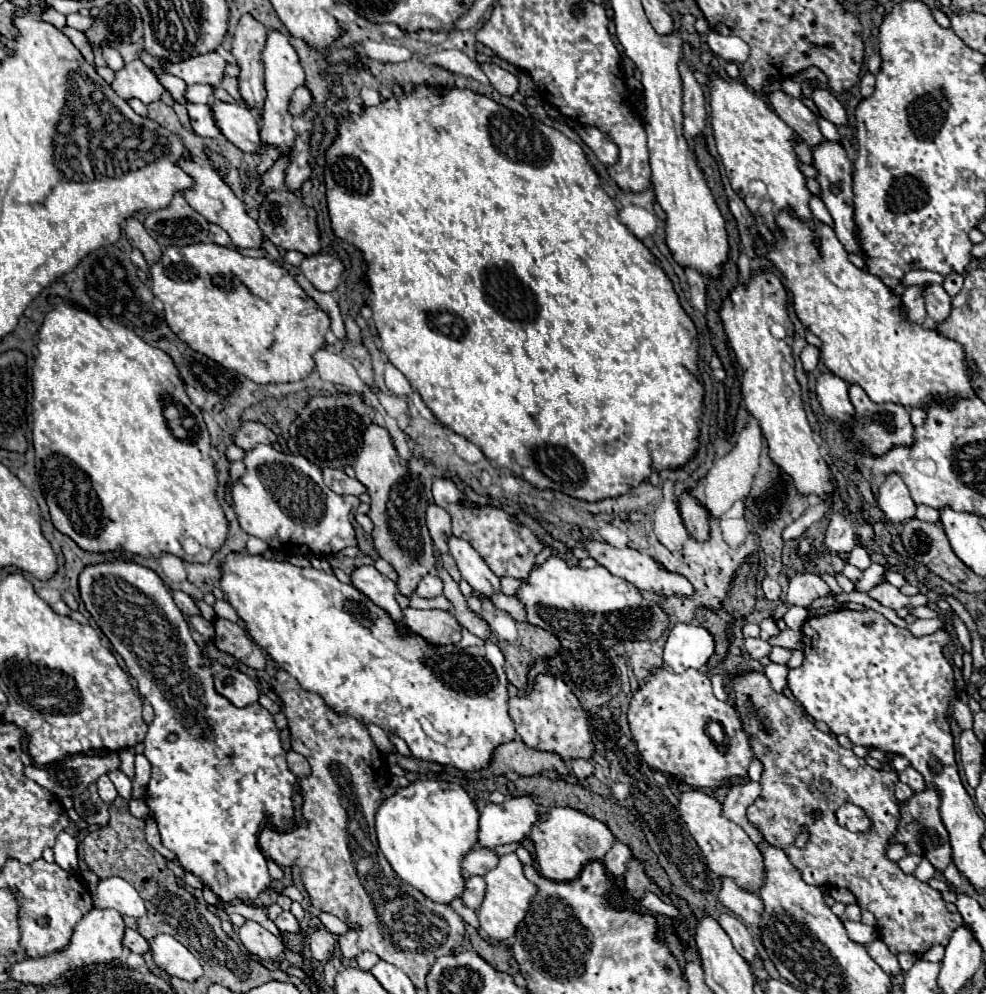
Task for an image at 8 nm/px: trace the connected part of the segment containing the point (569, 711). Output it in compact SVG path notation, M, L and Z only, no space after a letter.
M540 674L534 682L532 692L518 696L518 698L510 698L508 714L512 722L516 724L518 736L532 750L556 752L566 762L570 762L572 758L580 758L580 756L590 758L590 754L594 754L594 744L590 738L586 712L578 706L578 698L574 698L572 690L560 678Z

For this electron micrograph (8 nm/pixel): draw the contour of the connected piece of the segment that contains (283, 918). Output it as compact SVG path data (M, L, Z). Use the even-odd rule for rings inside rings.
M282 912L274 924L280 928L280 932L300 932L300 922L294 918L292 912Z

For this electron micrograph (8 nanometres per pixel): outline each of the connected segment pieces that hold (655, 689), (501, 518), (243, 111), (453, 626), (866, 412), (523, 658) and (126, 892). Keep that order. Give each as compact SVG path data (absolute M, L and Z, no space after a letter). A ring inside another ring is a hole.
M660 668L656 672L652 672L646 686L640 688L630 702L628 722L630 722L630 730L634 734L634 740L638 742L638 750L642 754L642 758L654 770L668 772L674 778L678 778L690 786L696 786L696 788L718 788L718 786L722 786L722 782L730 780L732 776L744 778L748 772L748 764L754 756L752 746L750 746L750 736L744 732L738 712L732 708L732 704L720 702L714 696L710 678L700 670L686 670L682 674L676 674L666 668ZM710 720L714 720L722 726L722 730L726 734L726 746L716 746L710 740L710 736L706 734L706 726Z
M440 478L432 484L434 502L444 510L448 510L448 514L452 516L454 536L466 540L486 560L486 564L494 570L494 574L526 578L530 574L530 568L534 566L534 556L544 548L540 540L526 526L512 520L512 516L508 516L504 510L498 510L494 506L468 508L462 502L456 502L456 492L460 492L460 488L452 480Z
M214 102L214 118L218 118L218 128L222 130L222 134L242 152L250 152L256 154L262 148L262 140L260 140L260 124L258 118L248 110L246 104L228 104L228 102Z
M406 608L400 624L416 634L422 634L422 638L426 638L430 644L458 644L462 638L462 626L450 610Z
M850 386L850 400L856 408L854 416L854 438L856 442L866 444L868 452L874 456L882 456L896 446L912 446L914 440L914 426L910 422L910 414L904 406L898 404L874 404L868 394L860 386Z
M482 598L482 604L484 604L484 616L482 618L490 624L490 630L496 636L496 642L502 648L504 658L506 658L506 666L504 666L506 676L508 676L510 684L514 684L520 692L524 692L528 688L528 672L534 666L534 662L542 660L542 658L554 658L560 650L560 640L554 634L550 634L548 630L542 630L542 628L532 626L528 622L524 622L524 624L516 622L510 614L498 610L488 598Z
M124 878L100 880L92 898L94 898L96 908L114 908L122 916L142 918L146 914L142 898Z

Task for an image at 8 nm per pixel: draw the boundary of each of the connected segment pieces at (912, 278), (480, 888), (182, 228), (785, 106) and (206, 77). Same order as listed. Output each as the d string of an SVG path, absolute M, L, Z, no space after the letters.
M912 270L902 280L902 284L906 284L906 286L912 286L914 282L930 282L930 284L936 282L936 284L942 284L944 276L938 274L938 272L930 272L930 270Z
M472 876L466 882L466 890L462 894L462 902L468 908L478 908L482 904L482 900L484 900L484 894L486 894L486 880L484 880L484 876Z
M176 194L168 208L150 212L144 228L162 246L188 246L208 242L210 222L200 216L182 194Z
M778 90L768 96L774 112L792 128L798 132L800 142L796 144L796 154L800 162L812 164L812 148L824 142L824 136L818 128L818 118L816 114L802 102L786 92Z
M218 52L202 54L196 58L188 58L186 62L178 62L174 66L166 66L168 72L182 78L186 84L212 84L218 86L222 82L228 60Z

